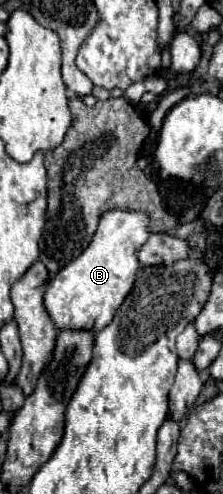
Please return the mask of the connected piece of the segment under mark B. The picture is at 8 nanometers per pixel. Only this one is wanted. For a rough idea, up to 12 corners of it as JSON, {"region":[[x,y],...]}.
{"region":[[107,211],[47,285],[59,331],[97,333],[133,289],[141,211]]}

